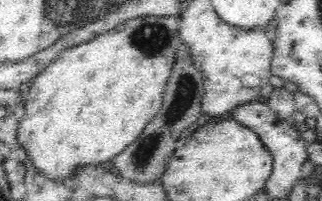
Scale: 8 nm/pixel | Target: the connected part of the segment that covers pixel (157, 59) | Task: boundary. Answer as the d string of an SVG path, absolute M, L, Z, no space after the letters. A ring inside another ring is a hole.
M139 16L127 19L127 22L117 24L115 28L103 31L95 38L87 42L79 43L72 47L65 47L34 79L28 83L26 88L27 100L25 100L24 116L18 125L19 141L26 146L28 154L34 166L45 175L45 177L55 181L63 182L72 173L73 169L87 164L97 164L113 161L117 154L121 154L127 145L134 142L143 133L162 107L164 90L169 80L174 65L177 47L181 44L182 38L179 34L179 21L170 16Z

